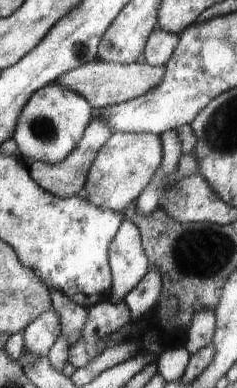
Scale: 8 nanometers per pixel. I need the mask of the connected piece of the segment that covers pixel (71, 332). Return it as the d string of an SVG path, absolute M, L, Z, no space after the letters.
M49 287L49 295L53 300L55 313L62 320L61 334L69 341L69 345L79 345L78 342L81 339L87 315L89 315L88 309L73 303L73 300L69 299L65 293L57 291L57 287L55 289Z

